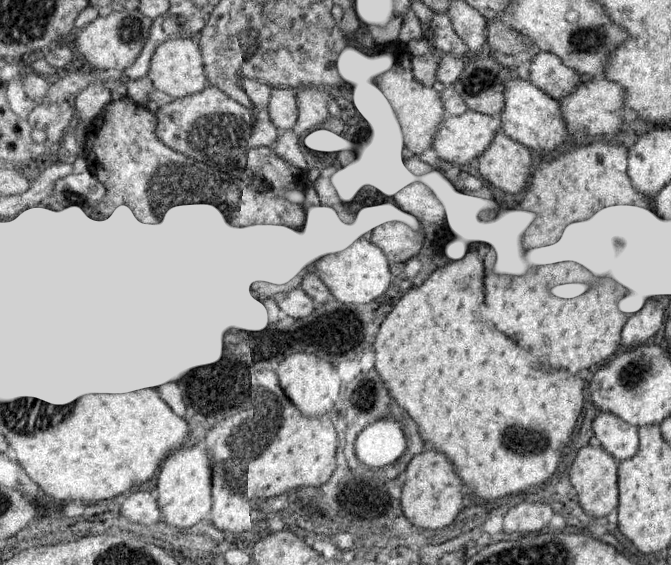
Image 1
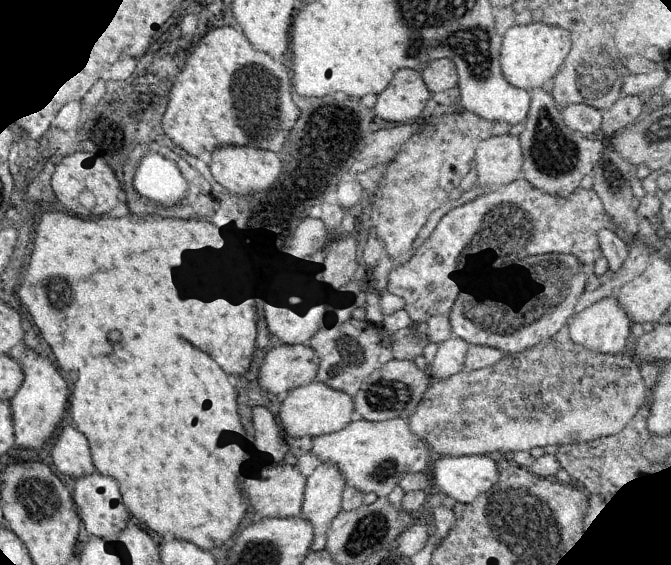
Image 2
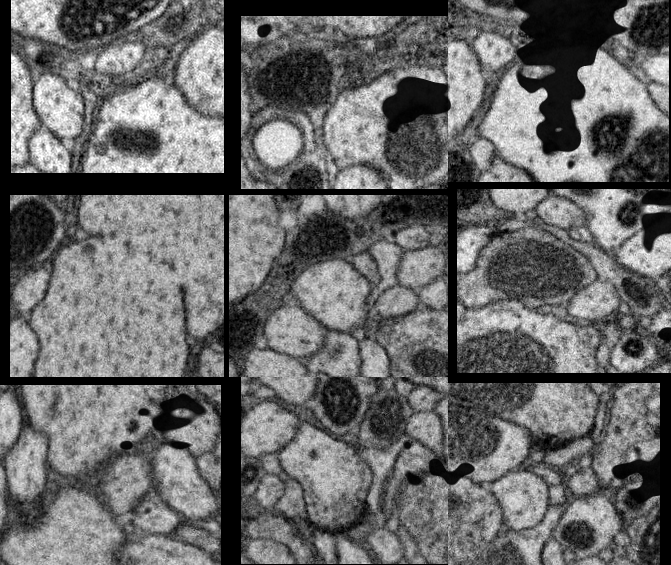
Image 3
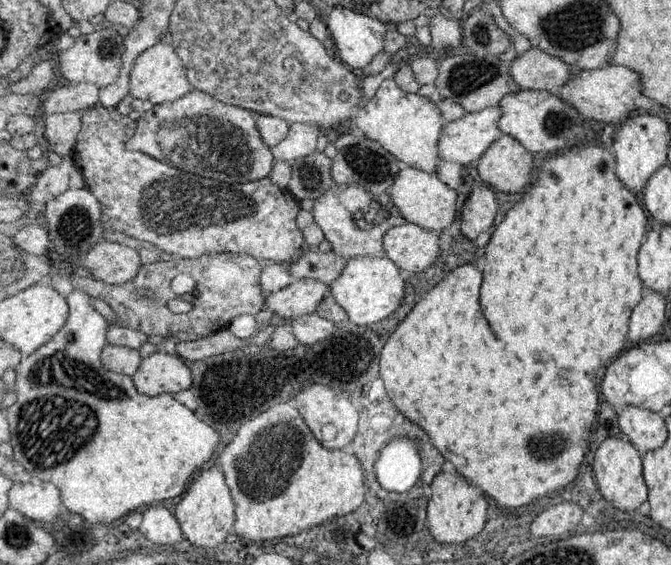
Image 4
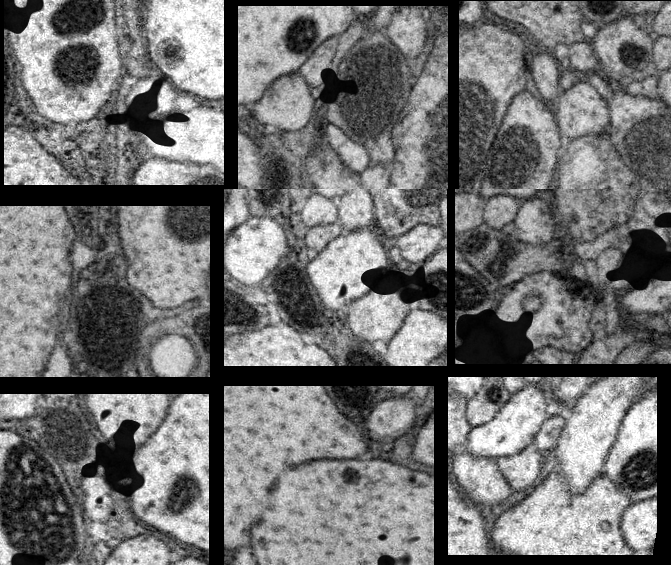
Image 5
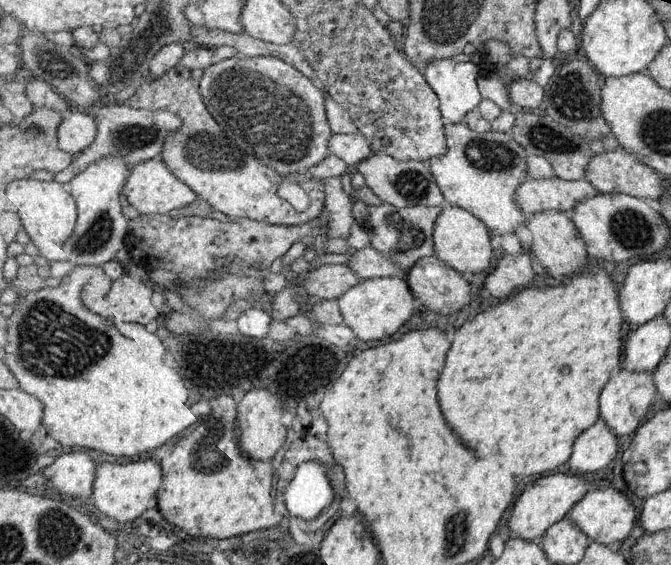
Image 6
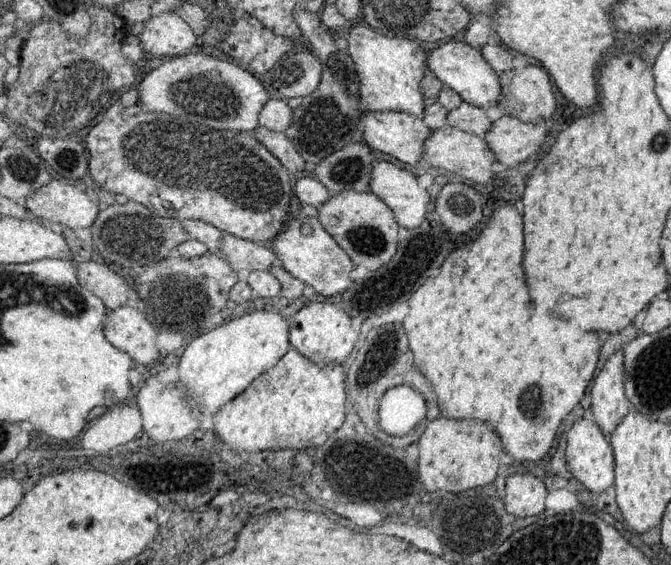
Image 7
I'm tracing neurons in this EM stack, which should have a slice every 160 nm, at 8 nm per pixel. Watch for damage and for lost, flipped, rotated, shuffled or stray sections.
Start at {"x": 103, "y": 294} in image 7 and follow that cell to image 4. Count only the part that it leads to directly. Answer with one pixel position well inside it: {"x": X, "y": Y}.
{"x": 122, "y": 359}

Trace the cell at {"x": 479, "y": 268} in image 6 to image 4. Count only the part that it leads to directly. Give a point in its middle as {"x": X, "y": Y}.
{"x": 421, "y": 197}

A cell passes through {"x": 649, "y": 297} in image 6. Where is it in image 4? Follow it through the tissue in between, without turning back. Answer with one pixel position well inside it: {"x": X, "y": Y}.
{"x": 641, "y": 141}

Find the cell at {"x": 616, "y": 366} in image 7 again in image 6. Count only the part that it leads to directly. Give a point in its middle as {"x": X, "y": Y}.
{"x": 565, "y": 544}

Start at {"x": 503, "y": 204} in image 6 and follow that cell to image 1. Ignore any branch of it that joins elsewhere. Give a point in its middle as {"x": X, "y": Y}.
{"x": 413, "y": 109}

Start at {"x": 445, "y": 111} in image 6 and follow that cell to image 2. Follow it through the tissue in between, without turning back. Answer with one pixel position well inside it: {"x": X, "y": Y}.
{"x": 466, "y": 478}

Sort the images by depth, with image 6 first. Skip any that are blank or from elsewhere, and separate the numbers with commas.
6, 2, 4, 1, 3, 5, 7

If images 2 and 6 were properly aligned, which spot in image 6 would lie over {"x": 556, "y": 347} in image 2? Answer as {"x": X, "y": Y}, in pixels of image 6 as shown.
{"x": 284, "y": 49}

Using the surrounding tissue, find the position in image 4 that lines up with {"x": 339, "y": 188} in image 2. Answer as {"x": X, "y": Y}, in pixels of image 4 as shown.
{"x": 269, "y": 350}

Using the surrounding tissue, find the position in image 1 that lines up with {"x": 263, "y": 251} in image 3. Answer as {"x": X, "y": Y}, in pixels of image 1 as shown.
{"x": 405, "y": 314}

